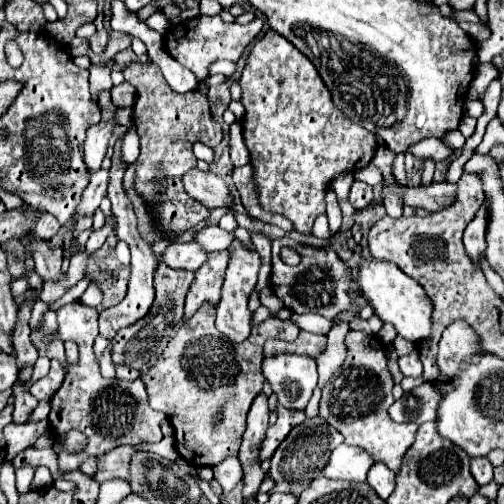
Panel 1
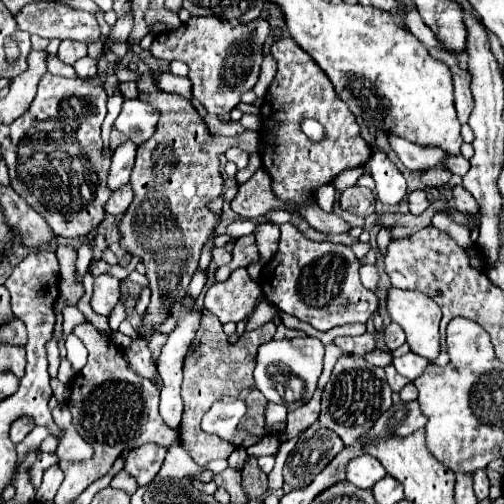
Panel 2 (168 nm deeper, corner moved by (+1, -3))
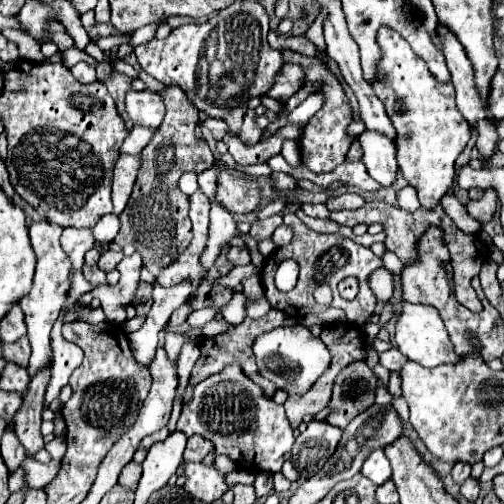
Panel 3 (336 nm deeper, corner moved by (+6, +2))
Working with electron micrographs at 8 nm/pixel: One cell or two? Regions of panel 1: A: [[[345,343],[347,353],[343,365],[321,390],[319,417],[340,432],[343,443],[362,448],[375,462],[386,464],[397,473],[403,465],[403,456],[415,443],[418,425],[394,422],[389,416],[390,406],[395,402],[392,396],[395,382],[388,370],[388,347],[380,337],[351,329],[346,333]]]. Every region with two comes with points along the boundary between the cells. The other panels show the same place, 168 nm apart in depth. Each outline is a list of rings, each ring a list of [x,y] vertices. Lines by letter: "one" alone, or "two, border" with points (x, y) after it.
A: one

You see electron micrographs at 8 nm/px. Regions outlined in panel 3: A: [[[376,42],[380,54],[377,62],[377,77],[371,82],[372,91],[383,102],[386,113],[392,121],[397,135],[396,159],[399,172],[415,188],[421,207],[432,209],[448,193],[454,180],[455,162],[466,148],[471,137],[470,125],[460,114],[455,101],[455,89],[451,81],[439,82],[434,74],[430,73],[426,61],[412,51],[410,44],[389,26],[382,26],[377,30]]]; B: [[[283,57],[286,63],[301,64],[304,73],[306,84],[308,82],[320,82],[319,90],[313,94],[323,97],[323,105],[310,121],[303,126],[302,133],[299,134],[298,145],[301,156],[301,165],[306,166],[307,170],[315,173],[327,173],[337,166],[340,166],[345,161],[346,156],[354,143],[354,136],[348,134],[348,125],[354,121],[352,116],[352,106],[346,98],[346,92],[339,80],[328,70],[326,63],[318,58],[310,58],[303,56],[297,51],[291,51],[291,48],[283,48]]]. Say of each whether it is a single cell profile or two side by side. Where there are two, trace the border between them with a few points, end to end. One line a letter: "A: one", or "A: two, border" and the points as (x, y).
A: one
B: one

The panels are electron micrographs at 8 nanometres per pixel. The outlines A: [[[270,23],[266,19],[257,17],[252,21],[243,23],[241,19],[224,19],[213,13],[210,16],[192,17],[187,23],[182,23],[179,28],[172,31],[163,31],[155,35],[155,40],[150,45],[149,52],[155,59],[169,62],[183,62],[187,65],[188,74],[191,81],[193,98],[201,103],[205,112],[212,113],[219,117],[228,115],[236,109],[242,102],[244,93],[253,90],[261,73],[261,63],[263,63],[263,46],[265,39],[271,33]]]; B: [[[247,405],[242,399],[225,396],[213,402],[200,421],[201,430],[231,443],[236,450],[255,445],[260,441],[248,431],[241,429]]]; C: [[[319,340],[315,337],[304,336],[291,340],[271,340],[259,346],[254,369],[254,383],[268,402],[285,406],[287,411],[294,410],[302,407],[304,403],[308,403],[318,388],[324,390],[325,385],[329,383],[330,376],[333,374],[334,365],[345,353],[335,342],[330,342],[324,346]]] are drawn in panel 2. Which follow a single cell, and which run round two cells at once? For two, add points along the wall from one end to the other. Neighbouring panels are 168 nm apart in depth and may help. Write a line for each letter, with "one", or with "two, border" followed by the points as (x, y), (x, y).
A: one
B: one
C: two, border (325, 346), (322, 355), (322, 369), (316, 382), (317, 388)

